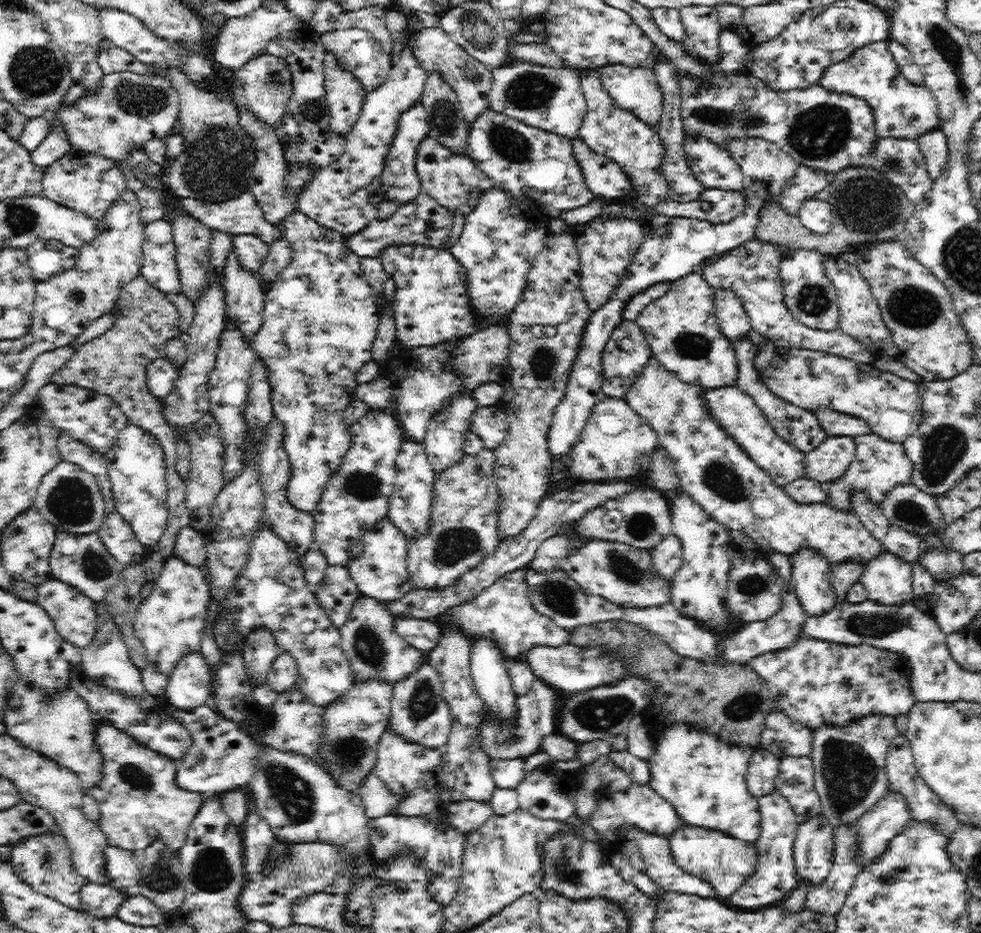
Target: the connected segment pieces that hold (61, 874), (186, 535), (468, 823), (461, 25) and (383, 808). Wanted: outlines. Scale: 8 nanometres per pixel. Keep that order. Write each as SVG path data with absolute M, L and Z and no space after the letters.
M38 834L11 845L12 856L9 864L24 882L40 894L55 898L58 902L81 910L80 890L87 880L76 874L71 863L71 850L65 836L59 834Z
M192 527L180 529L176 536L173 556L177 556L186 564L201 567L206 562L205 539L202 533Z
M492 800L452 801L446 807L450 824L454 825L460 832L474 833L476 829L494 816L494 806Z
M468 1L439 14L442 21L442 25L439 27L445 30L452 40L472 58L490 68L500 67L510 61L508 58L508 42L511 37L502 28L496 11L488 2Z
M375 774L370 775L363 788L357 792L364 805L366 816L375 819L392 814L398 797L394 797Z

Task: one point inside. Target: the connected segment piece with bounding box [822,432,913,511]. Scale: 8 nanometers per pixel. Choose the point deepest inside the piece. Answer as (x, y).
(880, 464)

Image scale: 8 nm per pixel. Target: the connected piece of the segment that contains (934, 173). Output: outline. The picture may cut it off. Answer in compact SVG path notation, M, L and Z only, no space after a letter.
M934 127L917 138L917 143L924 155L927 171L932 180L936 180L944 170L949 158L947 135L940 128Z

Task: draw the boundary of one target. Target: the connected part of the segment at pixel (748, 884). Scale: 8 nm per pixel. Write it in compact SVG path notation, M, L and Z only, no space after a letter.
M778 790L757 800L761 814L761 833L755 843L759 865L756 866L755 873L748 877L734 894L724 898L724 901L734 908L760 909L776 906L797 886L799 879L793 864L793 842L796 838L796 828L804 818L793 811L792 805Z

